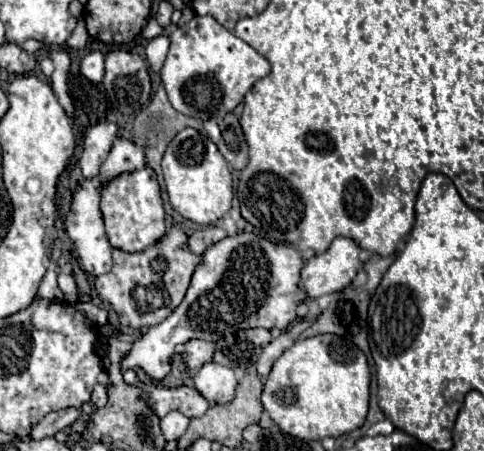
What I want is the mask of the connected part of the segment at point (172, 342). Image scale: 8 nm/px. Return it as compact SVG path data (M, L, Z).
M238 233L232 237L226 237L212 245L204 255L202 263L196 267L196 273L192 277L192 283L188 287L188 293L184 301L178 305L178 309L162 323L148 327L148 331L138 337L132 343L132 349L120 359L122 373L128 369L142 369L152 379L164 379L170 373L170 361L174 355L174 347L178 343L186 343L190 339L204 339L204 341L218 341L226 337L228 333L240 331L240 329L252 329L252 327L264 327L264 329L280 329L286 331L286 325L296 319L296 305L306 297L300 283L300 269L304 261L292 245L276 245L268 239L260 239L254 233Z

